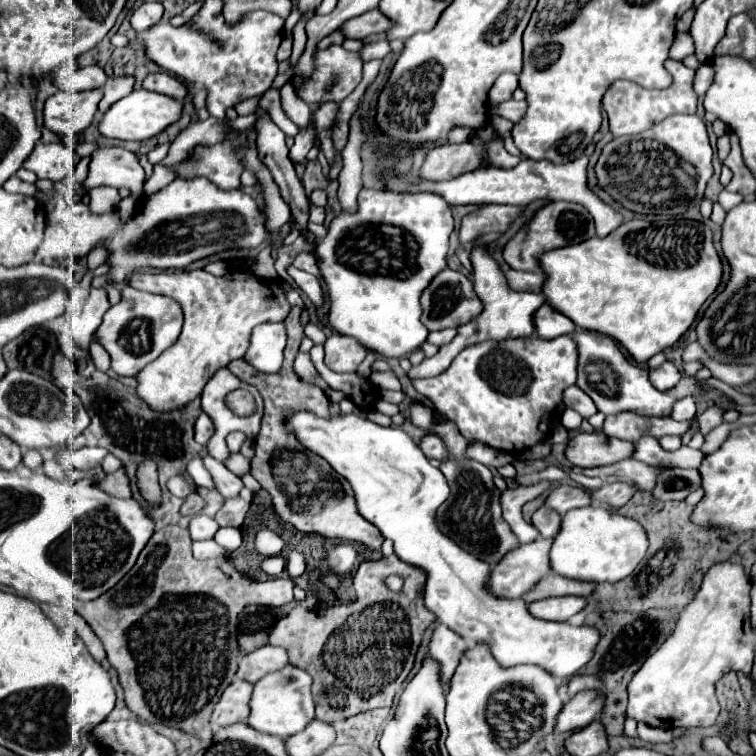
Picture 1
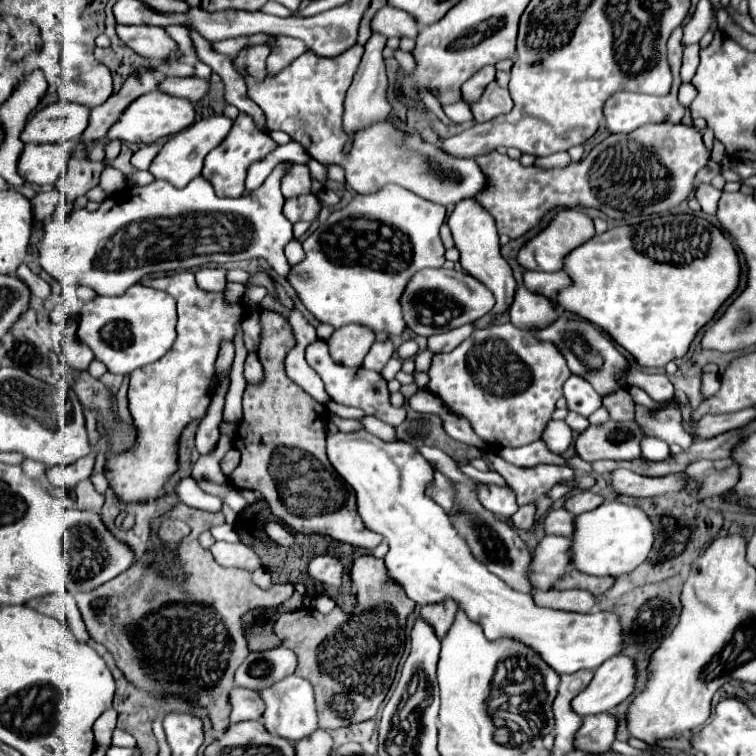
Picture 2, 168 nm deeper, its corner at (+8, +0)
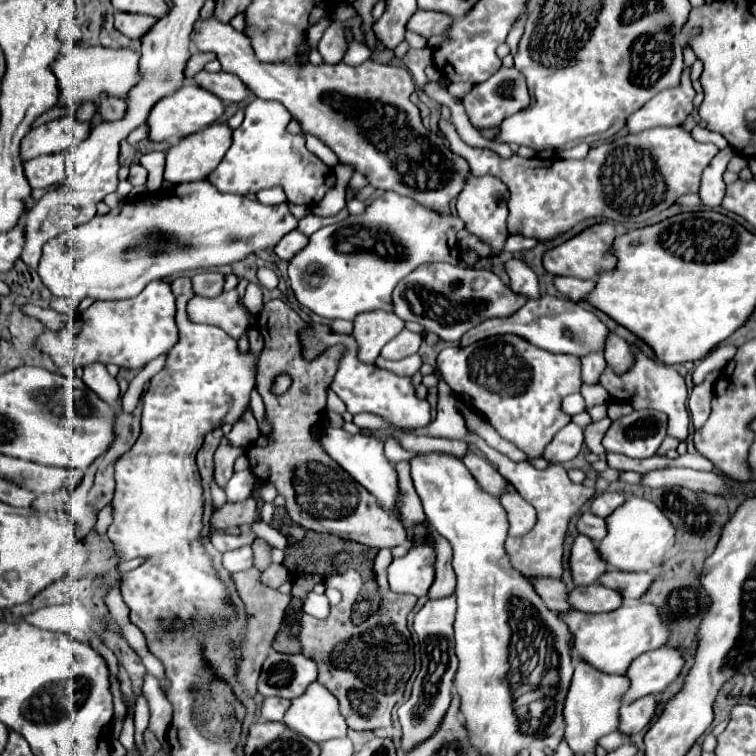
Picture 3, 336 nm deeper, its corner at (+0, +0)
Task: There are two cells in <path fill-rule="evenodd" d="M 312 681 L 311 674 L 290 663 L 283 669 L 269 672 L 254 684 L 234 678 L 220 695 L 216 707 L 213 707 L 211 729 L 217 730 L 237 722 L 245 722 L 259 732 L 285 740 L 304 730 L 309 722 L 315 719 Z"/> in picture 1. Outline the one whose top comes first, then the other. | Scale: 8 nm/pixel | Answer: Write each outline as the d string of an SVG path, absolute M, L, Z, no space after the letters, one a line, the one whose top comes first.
M290 663L283 669L269 672L253 684L253 692L248 701L249 716L244 721L245 724L283 740L301 732L312 719L315 719L312 681L311 674Z
M234 678L220 695L216 707L213 707L211 729L217 730L244 722L249 716L248 701L252 692L253 684Z

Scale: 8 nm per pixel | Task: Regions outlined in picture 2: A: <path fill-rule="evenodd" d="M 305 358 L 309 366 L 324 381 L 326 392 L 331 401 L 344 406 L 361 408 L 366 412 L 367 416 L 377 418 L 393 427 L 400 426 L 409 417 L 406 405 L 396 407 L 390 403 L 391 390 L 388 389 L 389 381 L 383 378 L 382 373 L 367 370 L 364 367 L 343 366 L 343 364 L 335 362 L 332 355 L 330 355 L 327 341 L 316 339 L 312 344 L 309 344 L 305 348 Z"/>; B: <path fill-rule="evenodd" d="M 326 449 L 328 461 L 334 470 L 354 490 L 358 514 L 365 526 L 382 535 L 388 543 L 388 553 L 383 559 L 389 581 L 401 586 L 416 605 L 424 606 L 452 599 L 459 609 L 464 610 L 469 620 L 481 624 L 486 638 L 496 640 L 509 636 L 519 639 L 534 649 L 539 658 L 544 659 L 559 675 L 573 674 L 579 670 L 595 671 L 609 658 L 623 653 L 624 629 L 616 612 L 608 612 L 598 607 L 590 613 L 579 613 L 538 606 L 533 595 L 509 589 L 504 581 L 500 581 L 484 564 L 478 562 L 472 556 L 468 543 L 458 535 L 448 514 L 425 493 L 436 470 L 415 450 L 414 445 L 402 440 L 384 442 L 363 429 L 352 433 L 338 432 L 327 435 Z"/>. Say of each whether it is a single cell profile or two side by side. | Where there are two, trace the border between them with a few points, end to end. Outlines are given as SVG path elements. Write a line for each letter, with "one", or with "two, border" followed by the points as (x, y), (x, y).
A: one
B: one

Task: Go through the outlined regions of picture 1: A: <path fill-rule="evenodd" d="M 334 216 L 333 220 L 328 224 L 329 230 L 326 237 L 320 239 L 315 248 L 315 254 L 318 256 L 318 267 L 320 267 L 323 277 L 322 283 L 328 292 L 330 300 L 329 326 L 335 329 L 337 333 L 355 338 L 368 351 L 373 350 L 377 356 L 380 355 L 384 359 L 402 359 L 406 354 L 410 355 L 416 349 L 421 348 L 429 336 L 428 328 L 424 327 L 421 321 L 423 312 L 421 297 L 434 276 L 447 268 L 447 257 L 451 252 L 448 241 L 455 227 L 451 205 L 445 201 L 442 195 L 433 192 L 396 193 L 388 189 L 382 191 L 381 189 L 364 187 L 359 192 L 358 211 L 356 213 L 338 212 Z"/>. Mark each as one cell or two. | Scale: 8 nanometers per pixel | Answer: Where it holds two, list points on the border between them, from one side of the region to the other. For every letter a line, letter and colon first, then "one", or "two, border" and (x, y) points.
A: one

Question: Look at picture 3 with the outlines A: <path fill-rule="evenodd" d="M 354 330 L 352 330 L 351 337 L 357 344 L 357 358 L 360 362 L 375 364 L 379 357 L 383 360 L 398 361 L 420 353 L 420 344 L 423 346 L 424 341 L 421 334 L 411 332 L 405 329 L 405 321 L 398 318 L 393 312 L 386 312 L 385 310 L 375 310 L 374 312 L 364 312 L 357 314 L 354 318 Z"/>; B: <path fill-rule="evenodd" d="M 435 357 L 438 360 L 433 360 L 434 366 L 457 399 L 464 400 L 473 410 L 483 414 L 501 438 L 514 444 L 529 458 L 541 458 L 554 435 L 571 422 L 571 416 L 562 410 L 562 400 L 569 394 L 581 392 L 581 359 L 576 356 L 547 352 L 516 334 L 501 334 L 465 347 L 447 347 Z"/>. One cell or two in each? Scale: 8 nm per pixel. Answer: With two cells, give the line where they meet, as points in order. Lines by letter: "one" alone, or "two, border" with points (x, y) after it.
A: two, border (404, 329), (394, 335), (381, 348), (380, 356)
B: one

